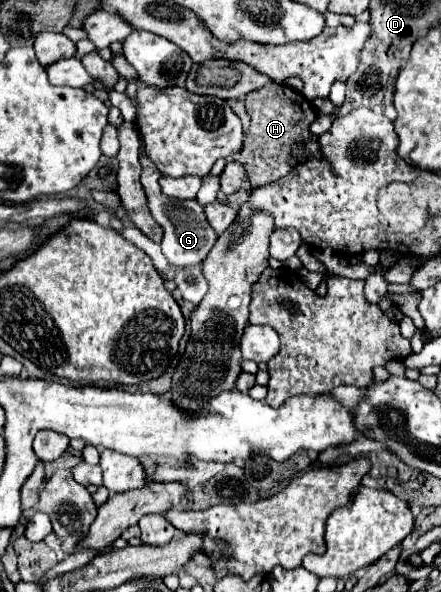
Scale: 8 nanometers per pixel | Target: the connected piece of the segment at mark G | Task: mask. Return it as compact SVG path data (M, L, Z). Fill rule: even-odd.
M141 152L141 166L143 166L143 174L141 174L141 184L147 192L147 198L149 198L149 210L153 214L153 218L161 224L163 228L163 242L161 242L161 248L163 248L163 254L167 256L167 260L173 264L173 266L201 266L201 262L205 260L207 252L213 248L217 236L215 236L215 230L211 228L211 224L207 224L207 218L205 218L205 212L203 212L203 206L193 198L193 200L177 200L177 198L169 198L165 194L161 194L161 188L159 188L159 170L155 168L155 164L145 156L145 152Z

